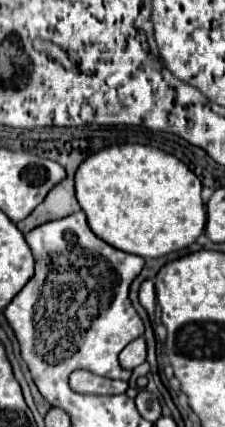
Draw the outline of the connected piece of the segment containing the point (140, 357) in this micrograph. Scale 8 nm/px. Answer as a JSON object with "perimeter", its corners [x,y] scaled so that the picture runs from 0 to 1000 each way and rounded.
{"perimeter":[[[613,789],[578,801],[538,820],[529,829],[529,848],[538,848],[538,862],[564,862],[564,867],[591,867],[600,857],[636,852],[644,848],[644,794],[640,789]]]}

